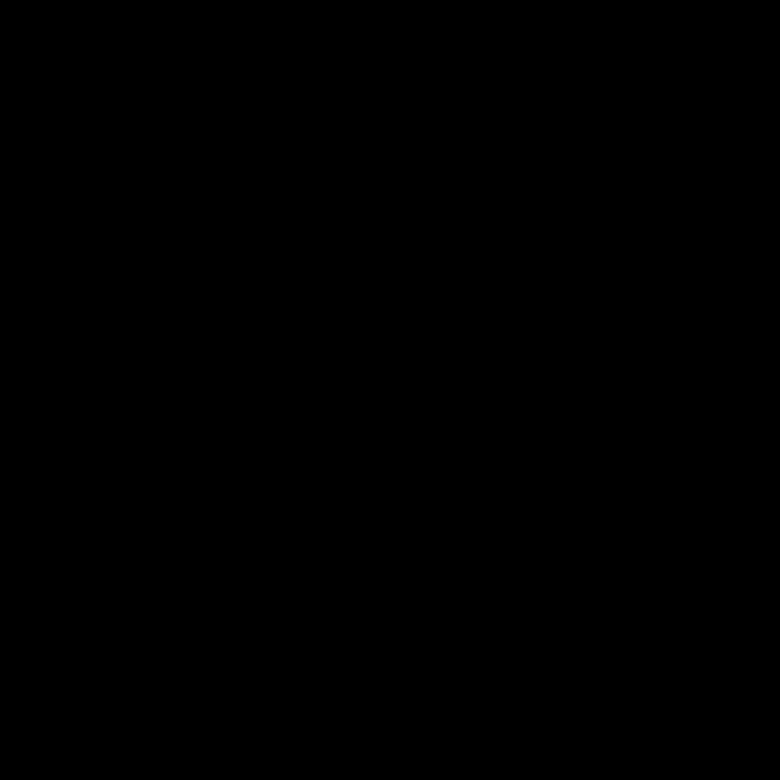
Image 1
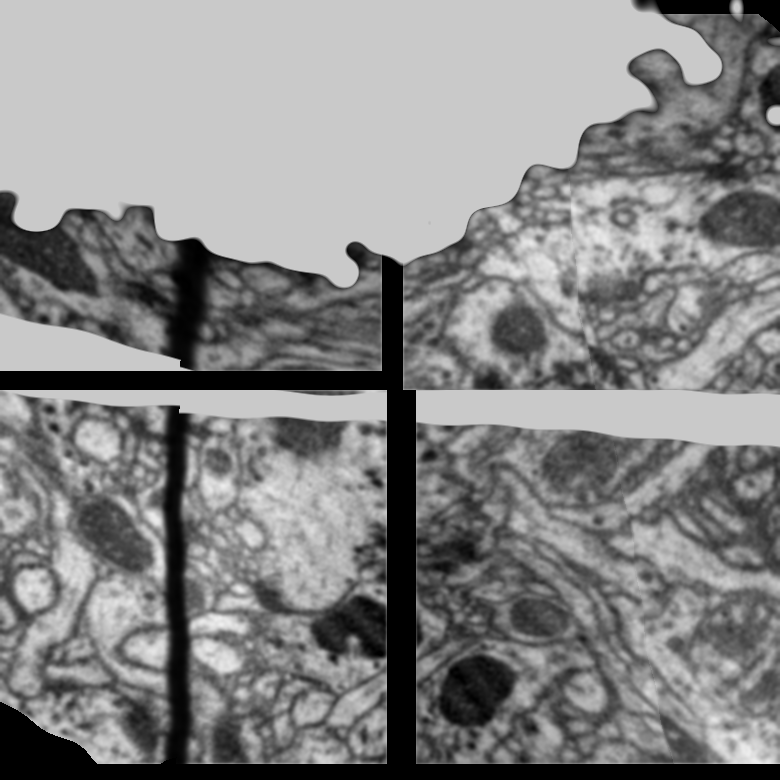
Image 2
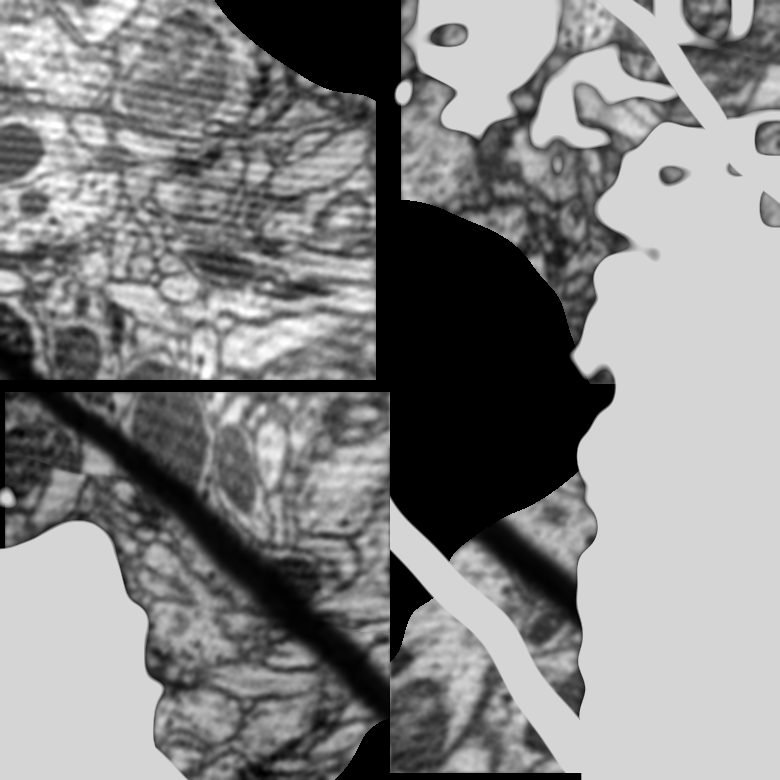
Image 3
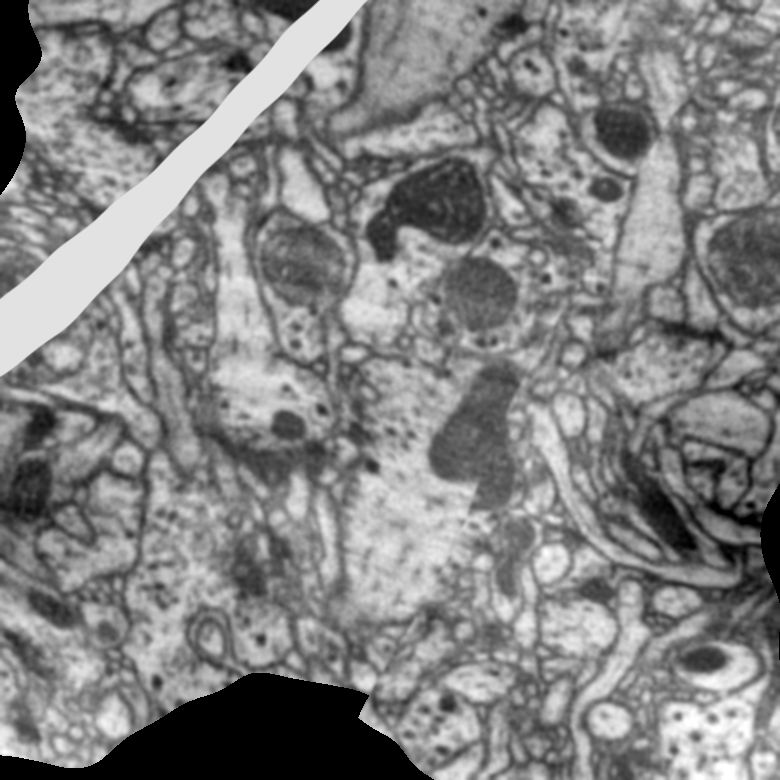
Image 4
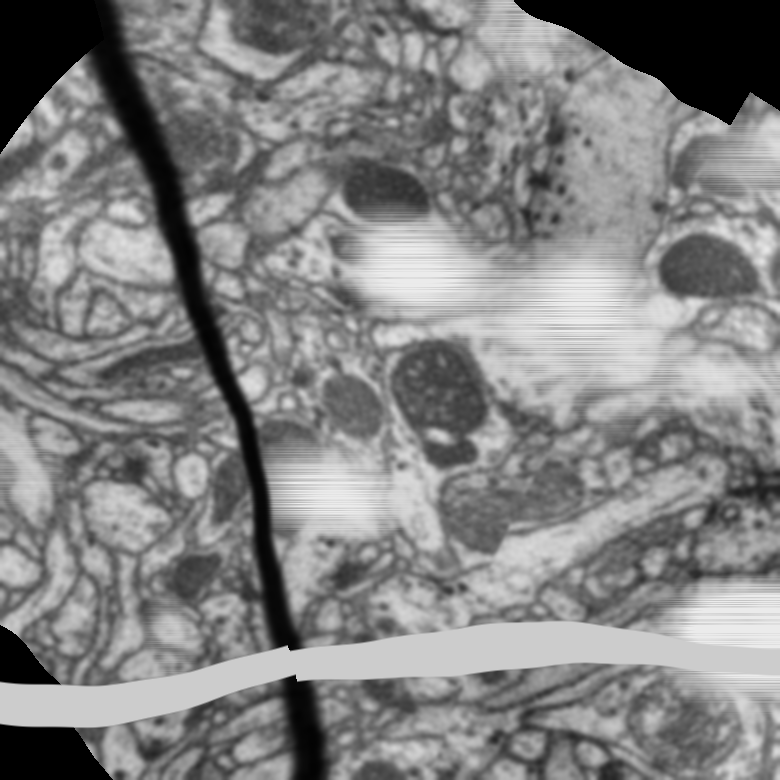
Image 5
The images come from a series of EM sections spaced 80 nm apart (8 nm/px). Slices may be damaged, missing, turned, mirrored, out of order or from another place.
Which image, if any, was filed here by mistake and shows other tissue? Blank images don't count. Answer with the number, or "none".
none

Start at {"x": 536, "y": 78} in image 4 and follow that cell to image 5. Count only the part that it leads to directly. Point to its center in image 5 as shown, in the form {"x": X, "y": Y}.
{"x": 490, "y": 219}

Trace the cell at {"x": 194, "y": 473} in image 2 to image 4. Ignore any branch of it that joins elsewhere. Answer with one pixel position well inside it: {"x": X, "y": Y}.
{"x": 549, "y": 563}

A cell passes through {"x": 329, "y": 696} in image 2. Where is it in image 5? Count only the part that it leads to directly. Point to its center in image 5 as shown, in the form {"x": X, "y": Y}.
{"x": 257, "y": 745}

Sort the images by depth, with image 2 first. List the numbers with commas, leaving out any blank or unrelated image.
2, 3, 5, 4

